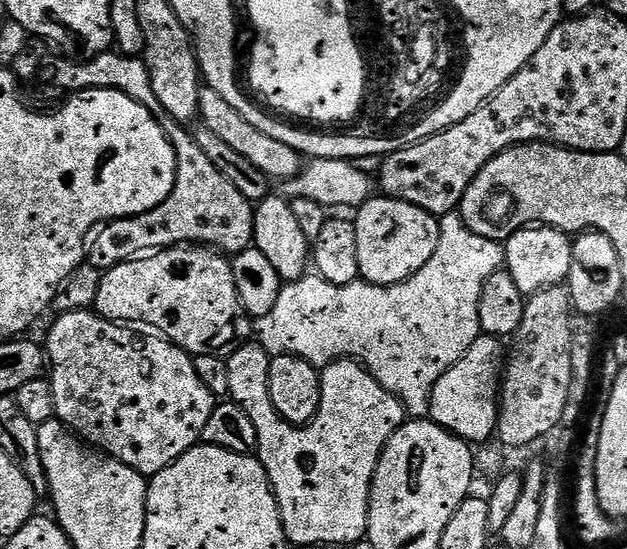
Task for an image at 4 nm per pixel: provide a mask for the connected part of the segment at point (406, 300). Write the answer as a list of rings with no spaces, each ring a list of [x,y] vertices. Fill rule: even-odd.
[[[460,212],[446,213],[444,217],[440,218],[440,223],[439,243],[435,247],[435,255],[431,255],[431,259],[427,259],[427,263],[423,263],[423,267],[419,271],[412,273],[405,281],[400,281],[394,285],[373,285],[369,281],[358,279],[352,281],[349,285],[336,285],[322,277],[306,275],[300,277],[297,281],[282,284],[279,299],[275,299],[275,307],[271,307],[271,311],[267,311],[267,315],[256,318],[256,344],[265,348],[270,358],[283,356],[286,353],[289,356],[298,356],[299,359],[306,360],[307,363],[316,367],[324,367],[330,365],[333,361],[340,361],[342,359],[360,361],[365,366],[365,370],[384,389],[391,391],[391,395],[395,395],[404,403],[406,414],[410,418],[428,418],[430,416],[429,404],[432,401],[432,391],[440,377],[453,365],[459,363],[464,353],[475,343],[477,337],[482,334],[481,324],[479,323],[479,295],[483,295],[483,283],[487,283],[487,279],[491,279],[491,275],[502,272],[505,264],[504,244],[500,241],[485,239],[483,235],[475,235],[475,231],[471,231],[471,227],[467,227],[467,223],[463,223]]]

